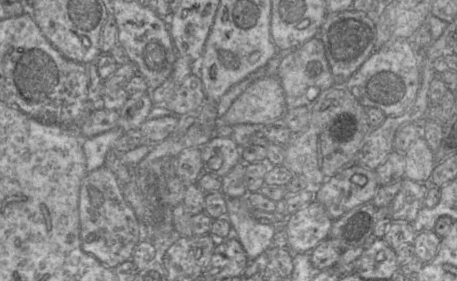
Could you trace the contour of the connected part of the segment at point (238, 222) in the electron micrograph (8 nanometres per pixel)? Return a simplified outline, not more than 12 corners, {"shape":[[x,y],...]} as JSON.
{"shape":[[226,198],[232,237],[249,261],[273,247],[277,228],[255,220],[245,199]]}

